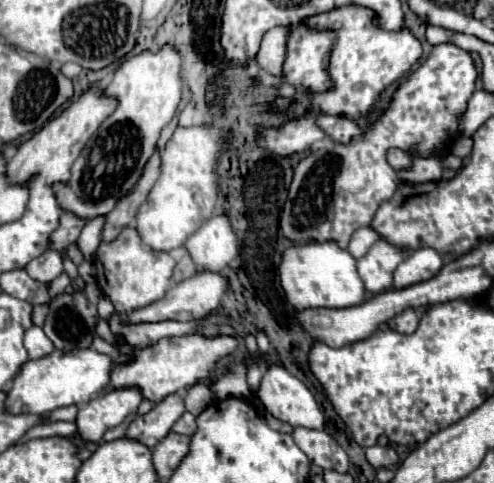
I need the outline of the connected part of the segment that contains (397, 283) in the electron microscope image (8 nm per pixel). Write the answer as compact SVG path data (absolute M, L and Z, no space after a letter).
M418 248L408 254L394 270L394 288L402 290L412 284L434 278L442 268L442 258L434 248Z

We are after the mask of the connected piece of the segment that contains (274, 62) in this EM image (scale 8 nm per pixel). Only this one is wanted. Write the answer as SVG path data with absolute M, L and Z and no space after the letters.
M276 26L268 30L256 54L256 64L274 78L282 76L282 66L286 60L286 42L288 42L290 32L292 30L288 26Z

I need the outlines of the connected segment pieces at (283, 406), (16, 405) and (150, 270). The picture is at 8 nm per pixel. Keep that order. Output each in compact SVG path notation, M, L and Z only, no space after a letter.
M272 364L266 370L264 378L260 380L258 390L254 390L254 396L260 398L260 402L264 404L266 412L270 412L274 418L278 418L282 422L288 422L294 428L296 426L316 428L316 430L324 428L324 416L322 416L322 410L316 404L316 398L312 396L312 392L296 376L292 376L290 372L286 372L282 366Z
M90 348L78 352L54 350L44 358L28 360L26 364L22 364L20 372L12 380L12 388L6 394L4 408L10 414L42 416L62 406L72 406L72 404L84 406L106 388L110 380L110 370L112 370L112 358L106 354L98 354Z
M124 228L122 236L114 240L114 244L100 244L96 252L96 262L94 262L98 274L96 280L100 288L106 292L106 296L112 300L114 308L118 314L128 314L132 310L144 308L156 300L160 300L166 290L172 284L172 270L176 266L174 258L166 252L154 252L146 248L140 242L140 236L134 228Z

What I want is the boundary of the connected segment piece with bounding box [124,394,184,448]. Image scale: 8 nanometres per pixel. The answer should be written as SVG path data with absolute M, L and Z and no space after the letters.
M170 394L166 400L158 402L154 410L144 416L138 416L126 430L124 438L138 440L140 444L154 448L172 428L172 424L184 414L182 396Z

